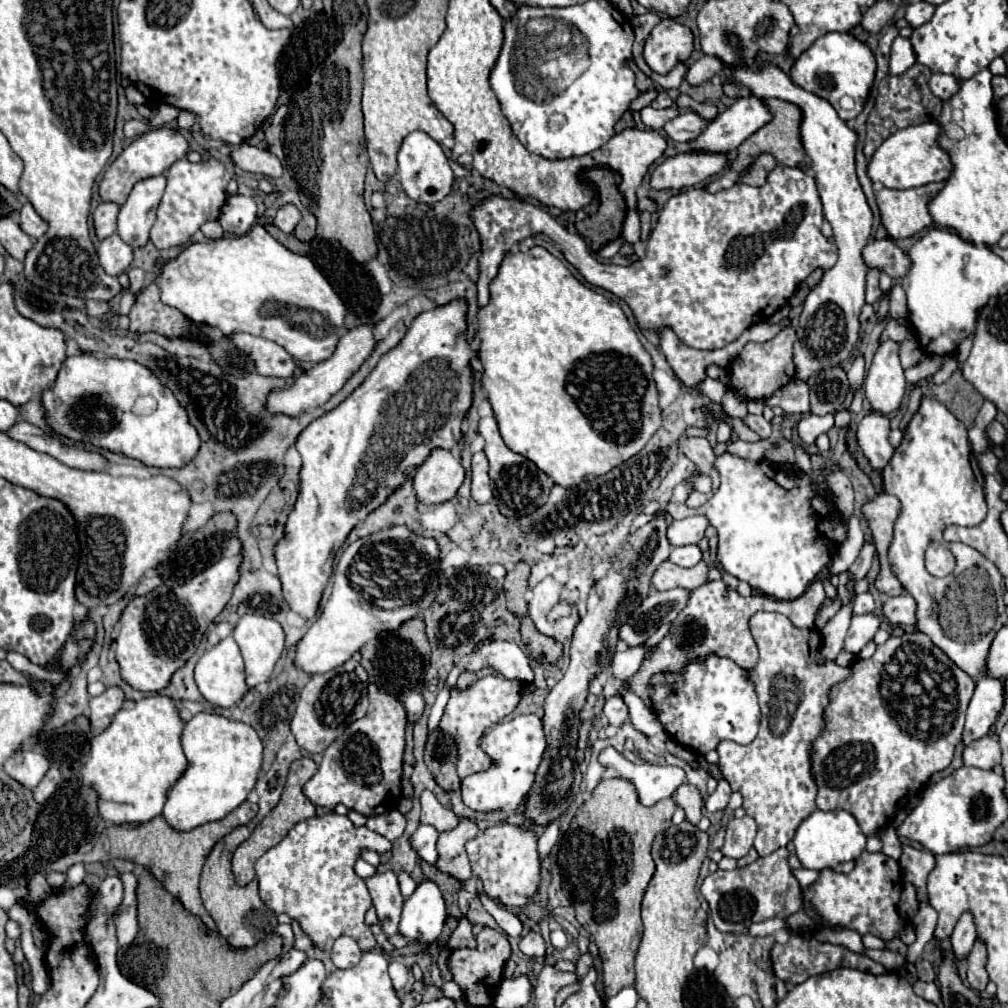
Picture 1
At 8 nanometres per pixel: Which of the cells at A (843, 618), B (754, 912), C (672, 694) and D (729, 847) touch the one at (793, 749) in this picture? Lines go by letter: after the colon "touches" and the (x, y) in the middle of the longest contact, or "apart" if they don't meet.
A: touches (819, 650)
B: touches (774, 850)
C: touches (759, 721)
D: touches (756, 827)

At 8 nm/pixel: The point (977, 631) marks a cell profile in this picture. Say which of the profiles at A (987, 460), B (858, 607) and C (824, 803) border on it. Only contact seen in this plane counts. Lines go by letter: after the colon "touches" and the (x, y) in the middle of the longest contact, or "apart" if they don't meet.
A: touches (979, 466)
B: apart
C: touches (944, 653)

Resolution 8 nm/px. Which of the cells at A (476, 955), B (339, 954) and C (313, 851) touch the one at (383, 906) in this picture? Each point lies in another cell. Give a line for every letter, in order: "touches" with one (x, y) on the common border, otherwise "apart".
A: apart
B: apart
C: touches (369, 892)

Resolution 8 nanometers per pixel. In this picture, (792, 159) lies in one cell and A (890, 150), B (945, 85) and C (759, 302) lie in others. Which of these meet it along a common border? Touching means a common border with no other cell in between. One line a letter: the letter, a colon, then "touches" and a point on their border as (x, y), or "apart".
A: apart
B: apart
C: touches (792, 166)

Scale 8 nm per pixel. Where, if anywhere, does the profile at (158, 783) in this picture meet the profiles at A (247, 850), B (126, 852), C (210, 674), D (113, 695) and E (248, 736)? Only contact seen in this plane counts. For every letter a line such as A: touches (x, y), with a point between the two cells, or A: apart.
A: apart
B: touches (133, 823)
C: apart
D: touches (112, 720)
E: touches (182, 772)

